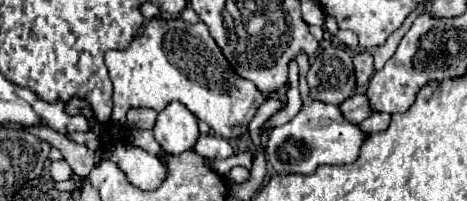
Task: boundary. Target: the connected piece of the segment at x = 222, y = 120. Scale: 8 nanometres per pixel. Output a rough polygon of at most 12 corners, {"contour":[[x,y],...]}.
{"contour":[[155,17],[107,51],[111,123],[179,101],[217,135],[267,99],[207,25]]}

